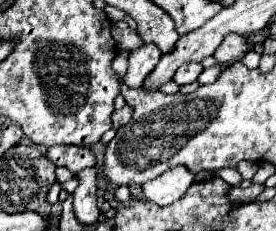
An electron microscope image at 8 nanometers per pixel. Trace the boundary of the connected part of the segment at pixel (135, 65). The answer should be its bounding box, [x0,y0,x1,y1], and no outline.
[122,44,160,88]

